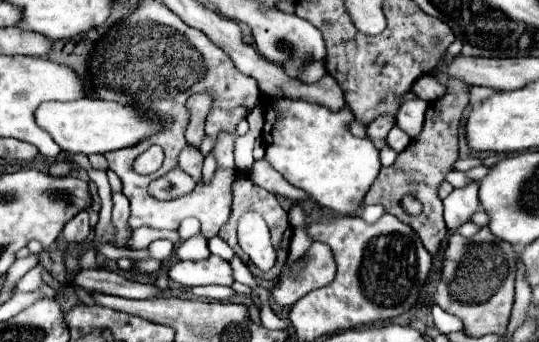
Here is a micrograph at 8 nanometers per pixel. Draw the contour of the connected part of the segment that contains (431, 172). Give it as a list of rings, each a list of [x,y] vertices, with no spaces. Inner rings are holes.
[[[448,78],[446,80],[446,94],[434,102],[430,102],[426,110],[426,122],[424,130],[418,136],[418,140],[410,142],[410,146],[398,154],[396,162],[390,168],[382,168],[378,178],[374,180],[372,188],[368,190],[364,204],[382,204],[386,212],[394,214],[402,222],[410,224],[414,232],[420,236],[424,242],[426,250],[436,256],[444,236],[446,236],[446,224],[442,218],[442,200],[438,198],[438,186],[442,184],[444,176],[452,170],[452,164],[458,160],[458,128],[460,128],[460,118],[464,108],[468,106],[468,84],[460,82],[458,78]],[[406,194],[412,194],[422,202],[422,212],[418,216],[406,214],[402,208],[402,198]]]

